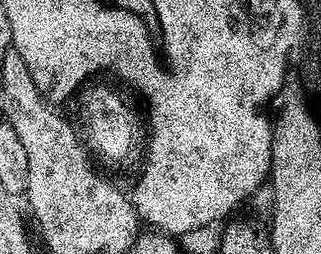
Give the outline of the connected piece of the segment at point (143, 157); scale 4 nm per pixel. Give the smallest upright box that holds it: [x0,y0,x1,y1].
[56,68,155,204]

